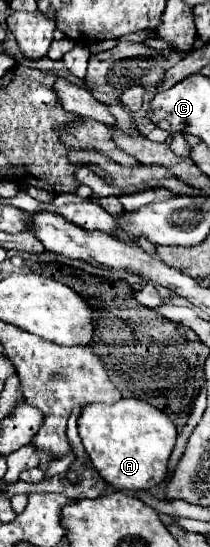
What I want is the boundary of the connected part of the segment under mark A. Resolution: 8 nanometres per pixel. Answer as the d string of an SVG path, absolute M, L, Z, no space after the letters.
M120 399L114 405L102 405L102 403L88 405L78 417L78 433L82 437L86 453L92 459L94 469L102 475L102 479L114 485L116 489L130 489L130 491L150 489L166 477L168 459L176 443L176 425L162 411L138 399Z

